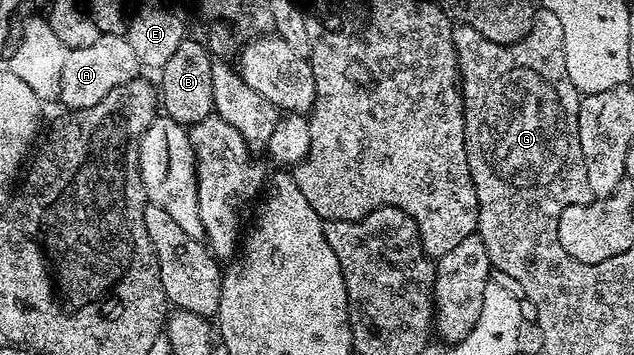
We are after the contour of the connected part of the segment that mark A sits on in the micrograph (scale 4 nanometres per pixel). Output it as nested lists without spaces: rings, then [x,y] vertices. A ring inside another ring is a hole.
[[[99,34],[96,44],[89,48],[76,48],[69,51],[64,60],[64,72],[60,72],[59,103],[63,102],[67,111],[73,112],[92,108],[92,104],[100,104],[112,88],[120,88],[120,84],[128,84],[139,77],[140,67],[136,60],[136,52],[132,44],[121,34]]]

